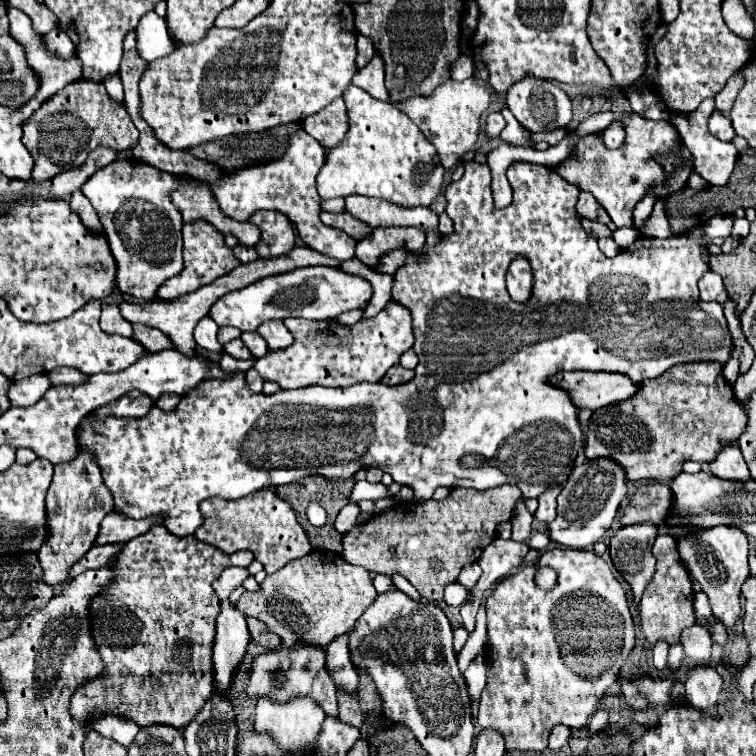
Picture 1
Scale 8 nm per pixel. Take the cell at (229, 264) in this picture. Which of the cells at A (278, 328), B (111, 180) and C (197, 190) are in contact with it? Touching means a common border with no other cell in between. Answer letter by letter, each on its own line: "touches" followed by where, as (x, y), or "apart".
A: apart
B: touches (182, 260)
C: touches (206, 222)

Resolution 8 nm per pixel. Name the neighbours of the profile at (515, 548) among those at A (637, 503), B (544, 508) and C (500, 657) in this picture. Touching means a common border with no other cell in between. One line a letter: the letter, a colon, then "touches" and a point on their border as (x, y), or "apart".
A: apart
B: apart
C: touches (510, 573)

